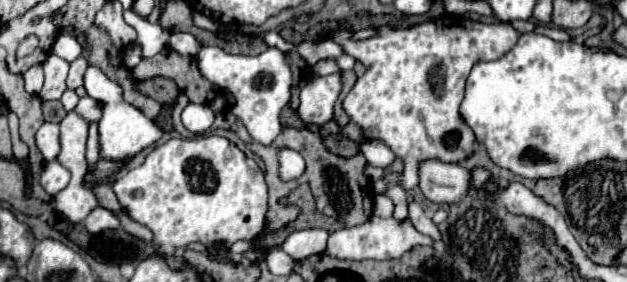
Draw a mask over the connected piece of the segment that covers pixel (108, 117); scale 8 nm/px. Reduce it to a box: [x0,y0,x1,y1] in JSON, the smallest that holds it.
[85,67,163,159]

